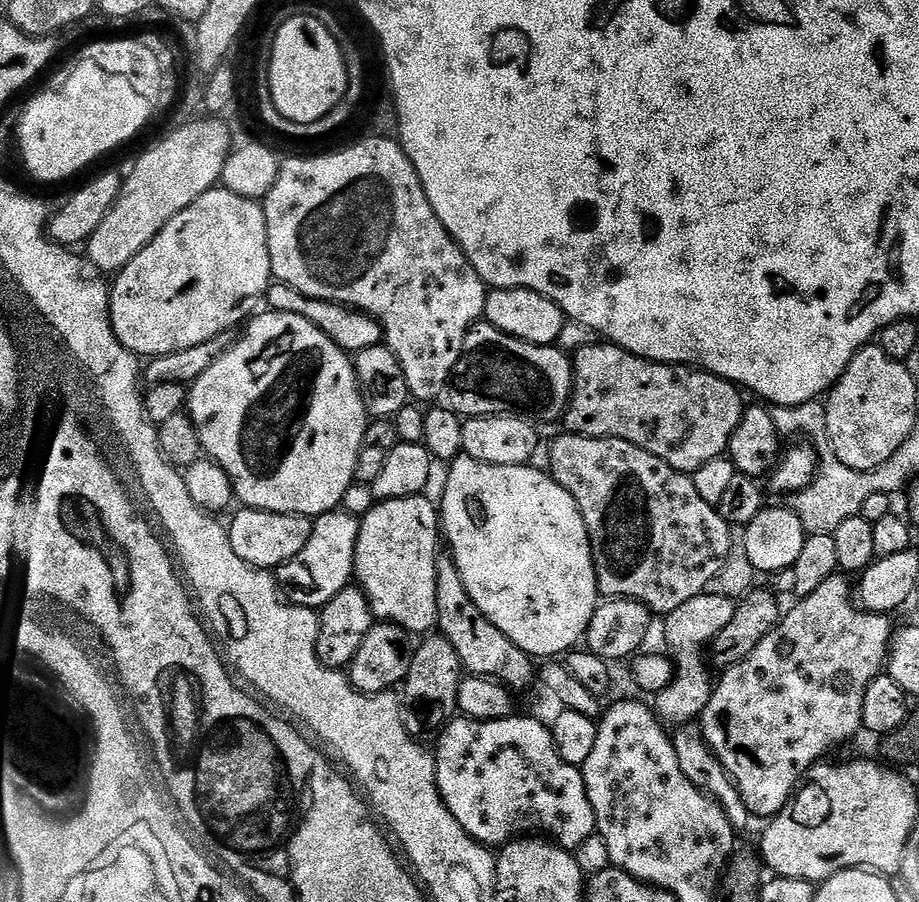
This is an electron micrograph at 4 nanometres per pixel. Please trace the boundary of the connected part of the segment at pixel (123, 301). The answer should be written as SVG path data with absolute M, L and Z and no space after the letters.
M213 190L202 194L186 210L182 210L176 217L168 221L164 228L159 229L156 239L151 240L137 256L120 269L115 277L116 285L112 288L110 310L122 310L122 316L132 316L132 332L198 332L198 340L210 342L223 337L227 328L232 328L240 320L240 307L247 300L255 296L263 297L267 293L269 284L273 283L272 263L268 249L268 227L264 217L264 209L255 199L240 197L236 193L225 190Z

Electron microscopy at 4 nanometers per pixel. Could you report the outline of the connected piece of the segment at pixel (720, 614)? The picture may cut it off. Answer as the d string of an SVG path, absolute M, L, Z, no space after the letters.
M702 594L695 596L690 602L683 603L678 610L665 617L664 636L675 663L675 674L668 687L658 692L654 698L656 700L654 710L663 723L682 726L688 724L684 722L692 718L697 719L707 711L713 687L718 692L720 692L718 688L724 688L722 680L728 680L728 675L722 672L714 686L713 680L710 680L705 653L703 656L700 650L704 644L709 645L729 624L736 607L735 601L728 597Z

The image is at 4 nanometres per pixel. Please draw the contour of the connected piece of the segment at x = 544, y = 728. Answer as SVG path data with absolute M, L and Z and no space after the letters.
M513 714L505 720L453 718L440 733L436 746L436 785L440 797L450 814L458 818L458 826L479 844L503 846L509 840L539 834L561 848L575 850L586 839L597 835L596 815L584 785L583 771L577 765L566 763L553 729L531 715Z

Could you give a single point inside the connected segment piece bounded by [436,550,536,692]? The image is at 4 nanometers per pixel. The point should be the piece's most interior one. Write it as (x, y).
(483, 650)

